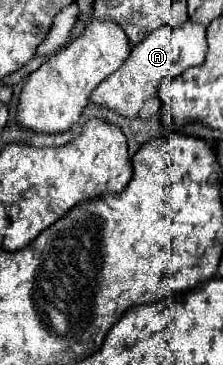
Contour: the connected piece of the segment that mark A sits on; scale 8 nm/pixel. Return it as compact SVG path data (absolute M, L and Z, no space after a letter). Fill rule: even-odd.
M187 20L179 28L161 26L159 30L153 30L143 42L139 42L139 46L133 46L129 58L97 86L97 90L91 94L91 102L113 108L127 118L135 118L143 102L149 96L157 94L163 82L173 80L191 66L203 64L205 54L207 54L207 26L199 26L199 22L191 20Z

